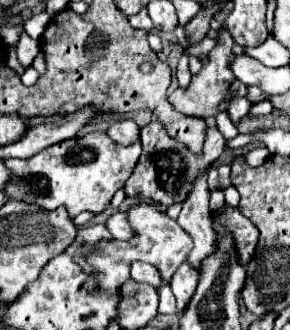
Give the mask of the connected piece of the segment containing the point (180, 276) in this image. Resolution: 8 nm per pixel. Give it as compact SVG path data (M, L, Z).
M182 263L182 267L172 275L170 287L176 297L178 313L182 313L182 309L186 307L186 301L190 301L194 289L196 289L196 283L198 283L198 271L190 263Z

